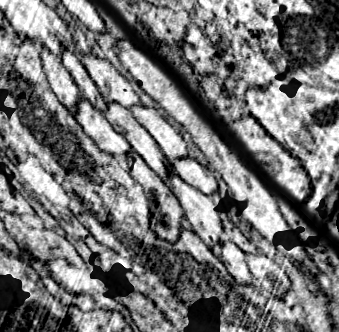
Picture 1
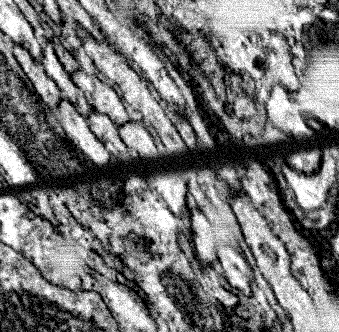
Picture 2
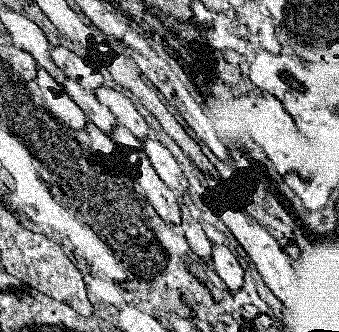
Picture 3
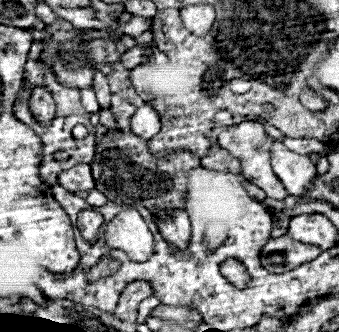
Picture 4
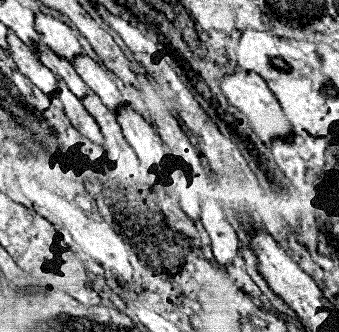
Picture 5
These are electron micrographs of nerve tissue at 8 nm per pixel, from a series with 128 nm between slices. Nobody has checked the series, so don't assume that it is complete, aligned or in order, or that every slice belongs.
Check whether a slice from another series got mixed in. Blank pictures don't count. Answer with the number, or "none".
4

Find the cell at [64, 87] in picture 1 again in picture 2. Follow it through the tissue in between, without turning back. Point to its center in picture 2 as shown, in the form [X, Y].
[45, 87]

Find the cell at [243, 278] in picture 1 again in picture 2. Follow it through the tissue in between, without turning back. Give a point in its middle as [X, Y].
[203, 236]

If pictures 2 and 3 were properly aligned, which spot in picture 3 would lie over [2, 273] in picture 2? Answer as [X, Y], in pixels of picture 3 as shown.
[13, 305]

